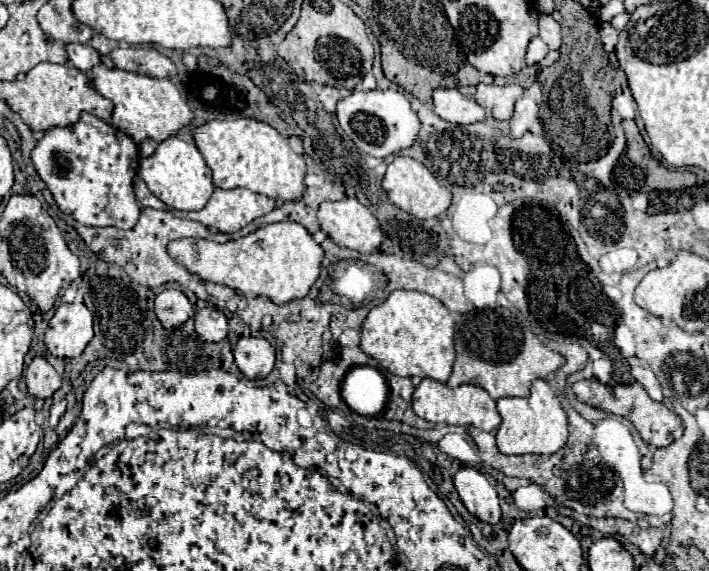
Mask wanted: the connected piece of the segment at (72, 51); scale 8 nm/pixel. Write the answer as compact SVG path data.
M68 44L66 50L68 50L70 62L82 72L90 72L90 68L96 68L98 64L102 64L100 54L88 44Z

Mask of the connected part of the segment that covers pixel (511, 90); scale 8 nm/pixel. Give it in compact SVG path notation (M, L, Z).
M478 84L476 94L472 96L480 106L484 106L496 120L510 120L514 112L514 102L524 90L520 86L496 86L496 84Z

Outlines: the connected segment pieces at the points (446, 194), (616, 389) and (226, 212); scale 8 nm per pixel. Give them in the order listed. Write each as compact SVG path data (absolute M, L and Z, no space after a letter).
M396 156L390 162L386 176L382 180L382 188L386 190L392 204L396 204L398 208L402 208L422 220L424 218L438 218L442 214L446 214L446 210L452 204L452 192L446 186L438 184L434 174L424 164L418 164L416 160L408 158L408 156Z
M580 380L574 384L574 392L578 396L580 402L586 402L586 404L592 404L596 408L602 408L610 414L618 414L626 420L630 420L634 424L634 428L640 432L642 440L654 448L662 448L662 446L670 446L674 440L680 440L682 438L682 422L678 418L678 414L670 408L666 408L664 404L660 402L654 402L646 390L634 382L634 384L616 384L616 386L608 386L608 384L602 384L598 380Z
M216 188L212 198L208 200L208 204L198 210L198 212L174 212L170 210L172 214L176 216L182 216L182 218L188 218L188 220L196 220L200 224L204 224L206 228L212 228L212 230L218 230L218 232L226 232L226 234L234 234L238 230L242 230L244 226L248 226L252 220L268 214L274 210L274 200L268 198L268 196L262 196L262 194L254 194L246 188L234 188L234 190L220 190Z

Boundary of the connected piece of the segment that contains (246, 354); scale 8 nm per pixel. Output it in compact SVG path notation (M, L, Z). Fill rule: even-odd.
M240 338L234 348L234 360L246 378L258 380L266 378L272 372L276 350L264 338Z

